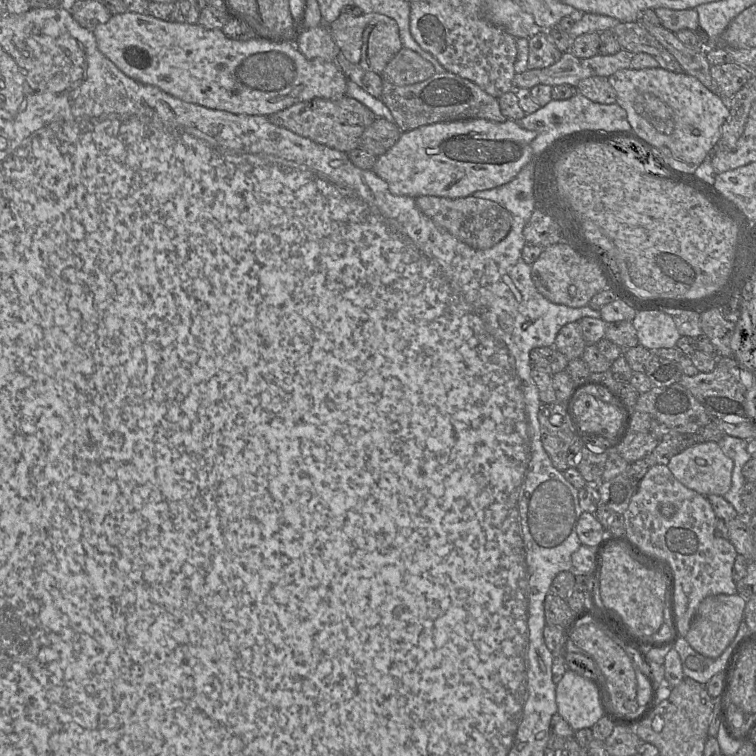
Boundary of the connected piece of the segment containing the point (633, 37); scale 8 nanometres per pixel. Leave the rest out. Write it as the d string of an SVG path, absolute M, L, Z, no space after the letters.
M620 22L612 31L622 49L633 54L647 53L657 60L659 67L684 72L676 58L640 22Z

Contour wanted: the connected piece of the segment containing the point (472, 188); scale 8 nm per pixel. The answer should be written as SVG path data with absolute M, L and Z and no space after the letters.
M462 119L424 125L402 132L398 141L377 158L373 171L382 178L396 196L438 196L462 198L476 191L493 189L509 183L532 160L531 142L536 132L520 126L517 121L493 122L486 119Z

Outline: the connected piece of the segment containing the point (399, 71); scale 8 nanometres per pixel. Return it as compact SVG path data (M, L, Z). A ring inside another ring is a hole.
M402 47L380 74L383 81L397 86L422 82L436 74L433 65L418 53Z

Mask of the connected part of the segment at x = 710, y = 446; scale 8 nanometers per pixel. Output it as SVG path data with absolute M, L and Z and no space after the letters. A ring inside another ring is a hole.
M717 442L690 446L674 455L667 466L685 487L706 497L724 496L732 485L734 462Z

